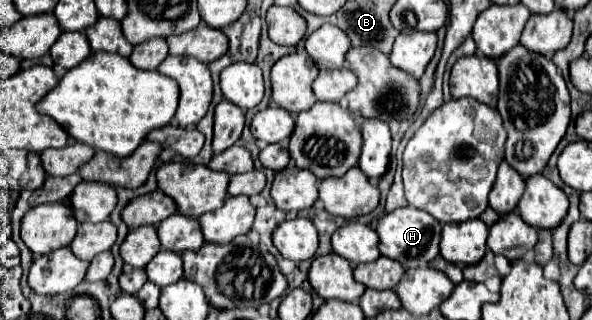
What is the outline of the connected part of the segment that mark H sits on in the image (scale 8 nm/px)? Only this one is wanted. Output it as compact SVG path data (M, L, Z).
M404 206L404 208L394 210L394 212L386 214L384 218L380 218L380 222L378 222L380 252L382 252L382 256L388 256L392 260L406 264L408 268L422 268L422 266L428 266L428 262L440 254L440 248L438 248L440 232L442 232L442 224L434 222L434 218L430 218L430 214L426 214L418 208L412 208L412 206Z

